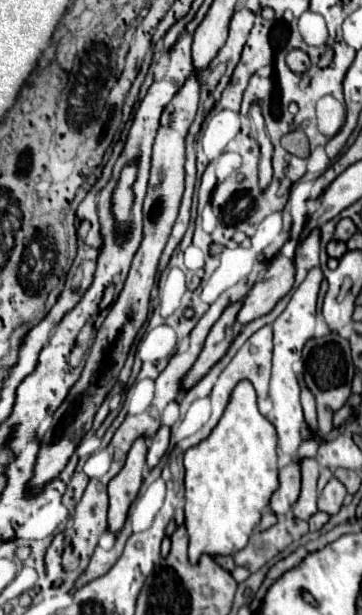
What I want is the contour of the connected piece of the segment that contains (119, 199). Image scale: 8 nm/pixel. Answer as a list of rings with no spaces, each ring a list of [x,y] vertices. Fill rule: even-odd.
[[[135,163],[127,165],[123,169],[121,179],[119,179],[119,183],[115,187],[115,193],[113,193],[113,215],[117,219],[117,239],[123,239],[123,227],[129,221],[129,209],[133,205],[131,185],[135,181],[135,173],[137,173],[137,165]]]

